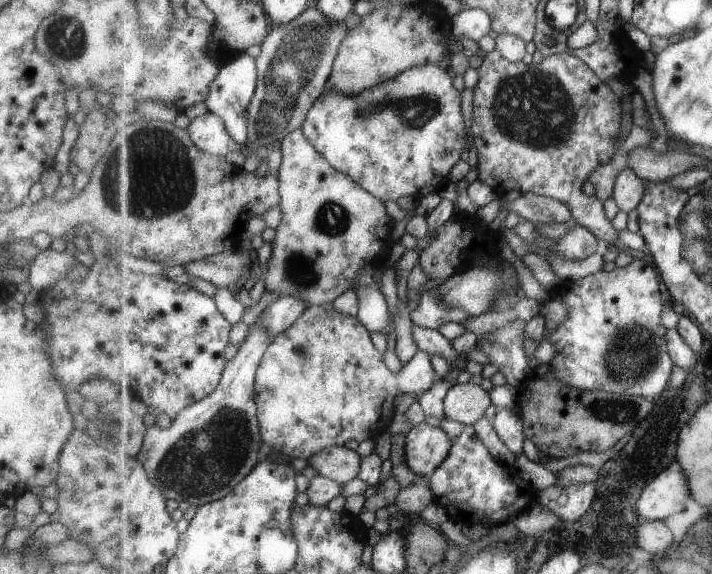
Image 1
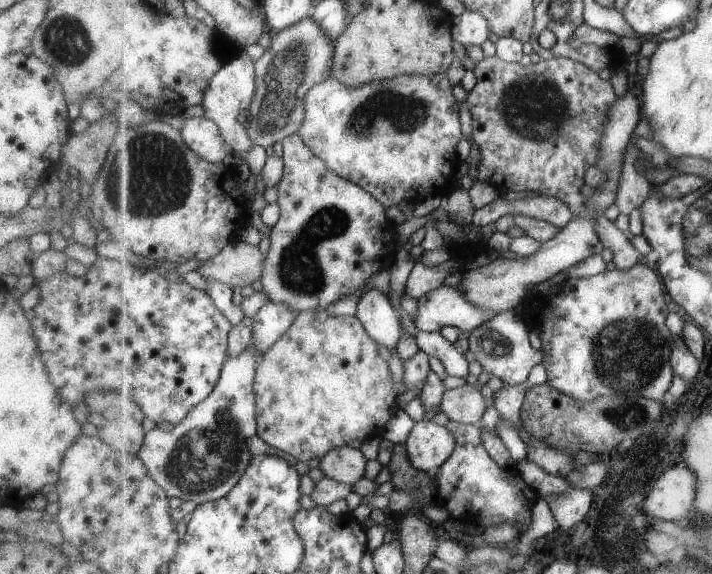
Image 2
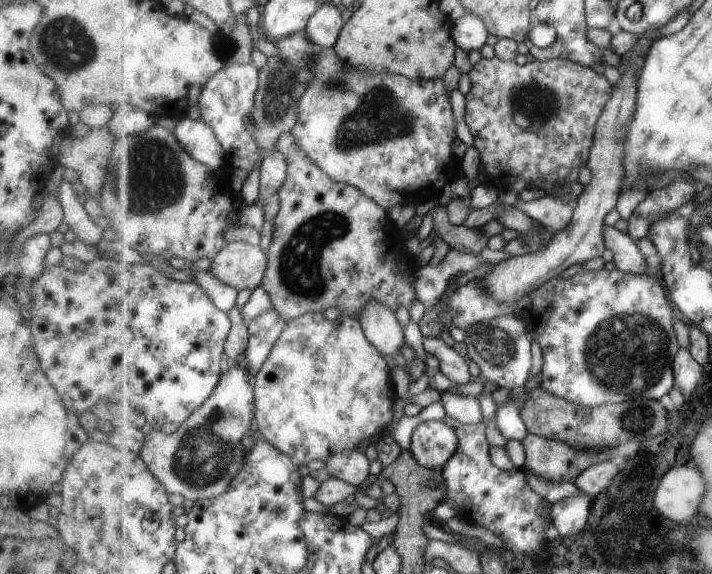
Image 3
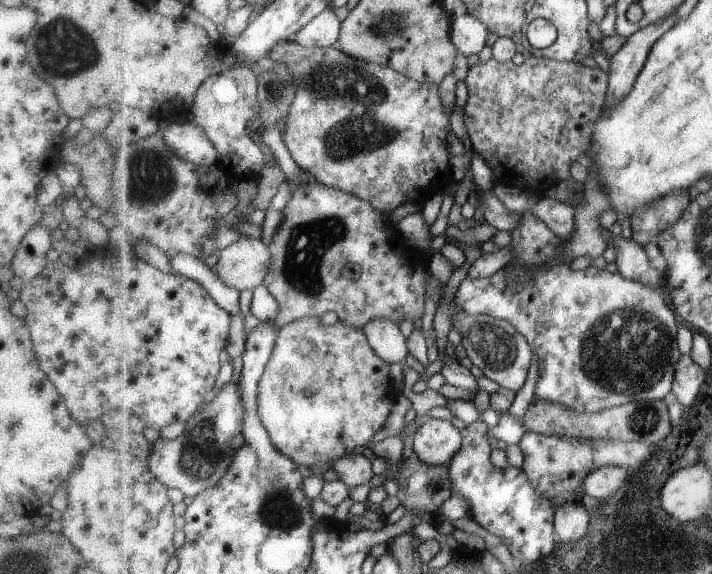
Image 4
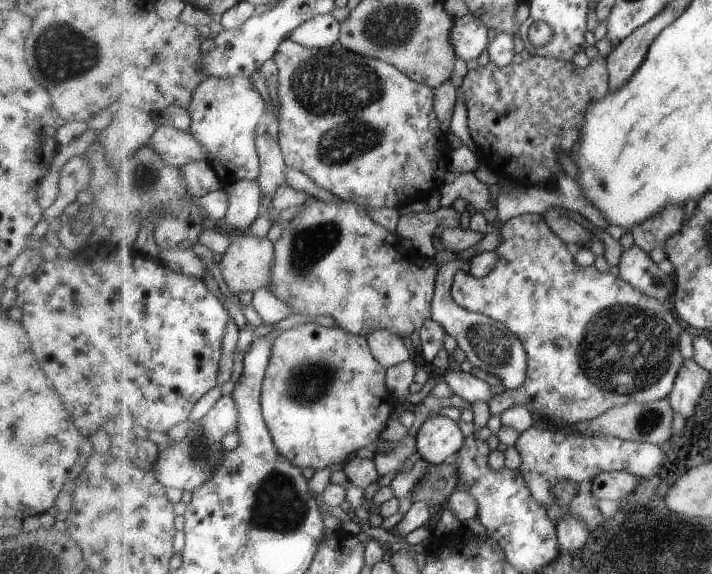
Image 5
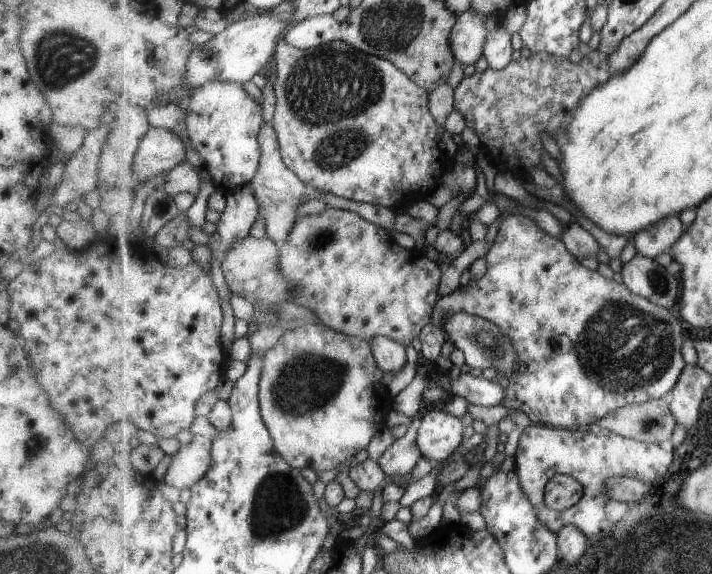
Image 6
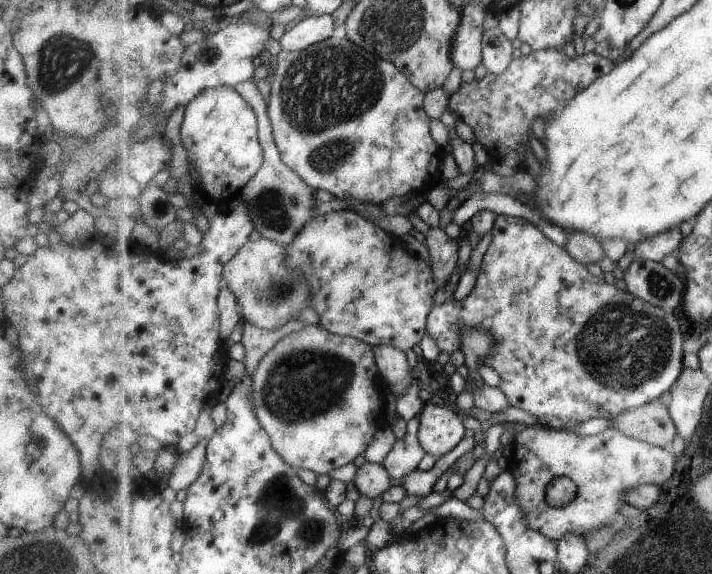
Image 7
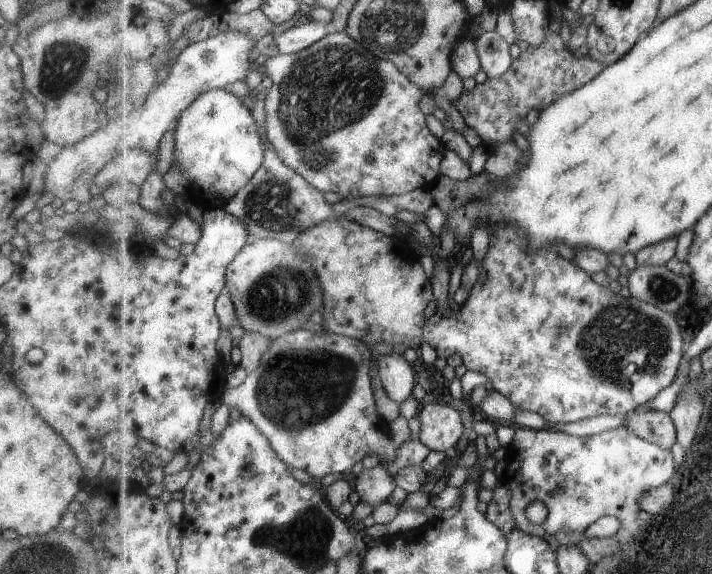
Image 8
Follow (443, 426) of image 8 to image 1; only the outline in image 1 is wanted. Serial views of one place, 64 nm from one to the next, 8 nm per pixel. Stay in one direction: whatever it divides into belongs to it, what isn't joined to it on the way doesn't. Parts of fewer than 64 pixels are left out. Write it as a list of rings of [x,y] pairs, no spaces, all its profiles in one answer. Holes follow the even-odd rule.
[[[424,421],[413,426],[406,436],[409,468],[426,477],[443,465],[453,447],[451,436],[443,428]]]

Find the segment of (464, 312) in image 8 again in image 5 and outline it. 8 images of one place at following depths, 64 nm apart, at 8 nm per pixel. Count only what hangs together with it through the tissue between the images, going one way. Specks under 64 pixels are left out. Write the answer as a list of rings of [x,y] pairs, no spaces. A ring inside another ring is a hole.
[[[523,213],[505,223],[505,228],[500,230],[501,244],[494,250],[499,256],[499,262],[495,266],[495,270],[484,276],[483,278],[475,278],[470,273],[457,272],[452,286],[453,300],[459,306],[473,311],[474,313],[485,314],[495,320],[507,324],[511,328],[511,332],[515,332],[515,336],[523,342],[527,356],[529,356],[529,368],[527,369],[527,380],[517,388],[505,389],[505,391],[497,394],[491,402],[489,402],[489,412],[493,415],[500,415],[509,410],[511,406],[523,404],[531,412],[531,414],[543,414],[547,418],[551,418],[553,422],[563,422],[567,426],[571,424],[579,424],[583,420],[591,420],[599,415],[606,413],[615,406],[621,406],[627,403],[639,402],[639,404],[649,401],[656,401],[665,398],[667,394],[673,390],[675,380],[678,377],[679,370],[682,369],[685,358],[681,352],[680,338],[683,334],[683,326],[677,320],[675,312],[669,310],[666,302],[661,302],[659,298],[653,298],[649,294],[643,294],[643,290],[639,290],[637,286],[629,282],[625,282],[618,275],[614,276],[611,273],[603,273],[594,264],[588,267],[581,267],[575,262],[575,249],[568,245],[548,224],[542,214]]]

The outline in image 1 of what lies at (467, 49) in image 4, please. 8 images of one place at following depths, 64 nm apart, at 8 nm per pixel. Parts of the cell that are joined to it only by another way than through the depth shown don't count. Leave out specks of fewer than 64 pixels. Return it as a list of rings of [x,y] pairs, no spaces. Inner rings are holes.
[[[466,9],[451,18],[451,34],[454,38],[466,38],[478,43],[492,31],[491,16],[482,9]]]

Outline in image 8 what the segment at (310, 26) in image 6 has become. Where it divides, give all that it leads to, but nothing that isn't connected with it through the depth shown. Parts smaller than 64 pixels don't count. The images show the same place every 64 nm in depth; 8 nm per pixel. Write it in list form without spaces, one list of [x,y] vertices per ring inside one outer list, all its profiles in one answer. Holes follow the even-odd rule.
[[[311,19],[304,24],[291,26],[274,40],[280,54],[293,54],[305,50],[308,46],[325,38],[330,32],[333,32],[331,22]]]

